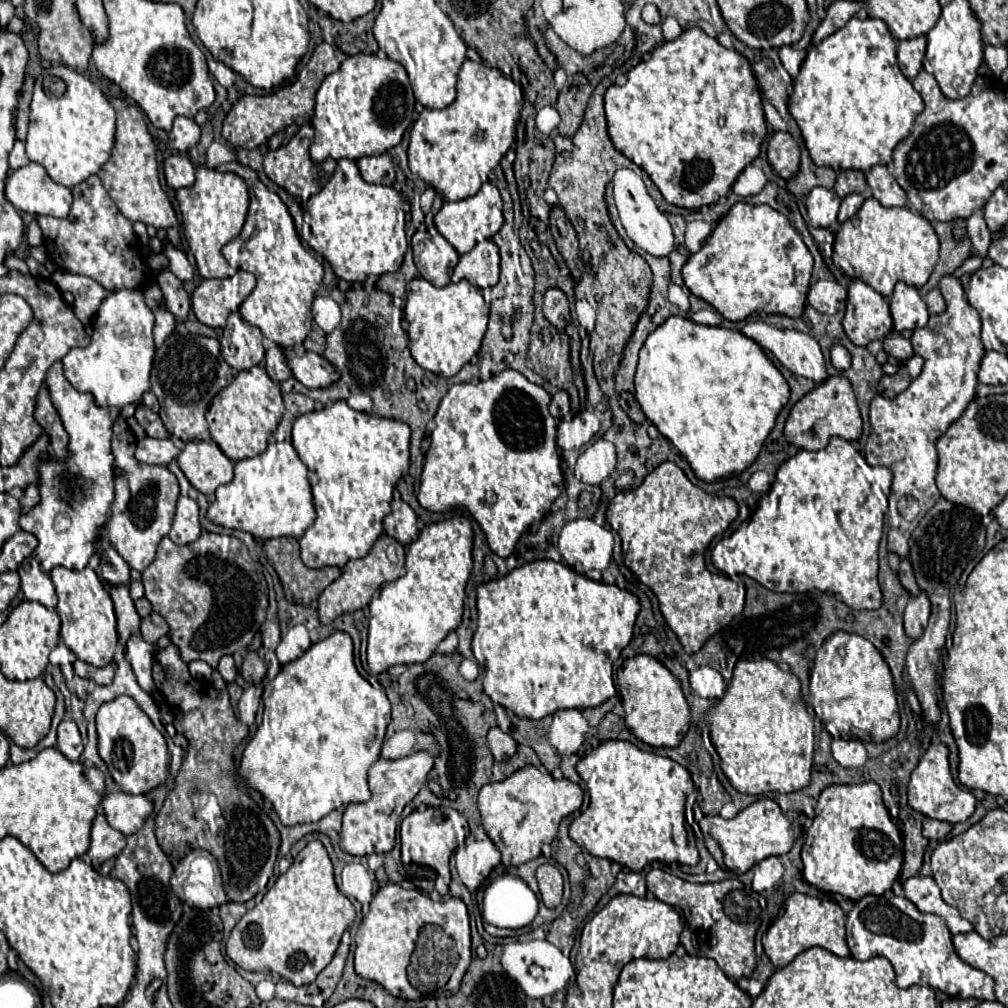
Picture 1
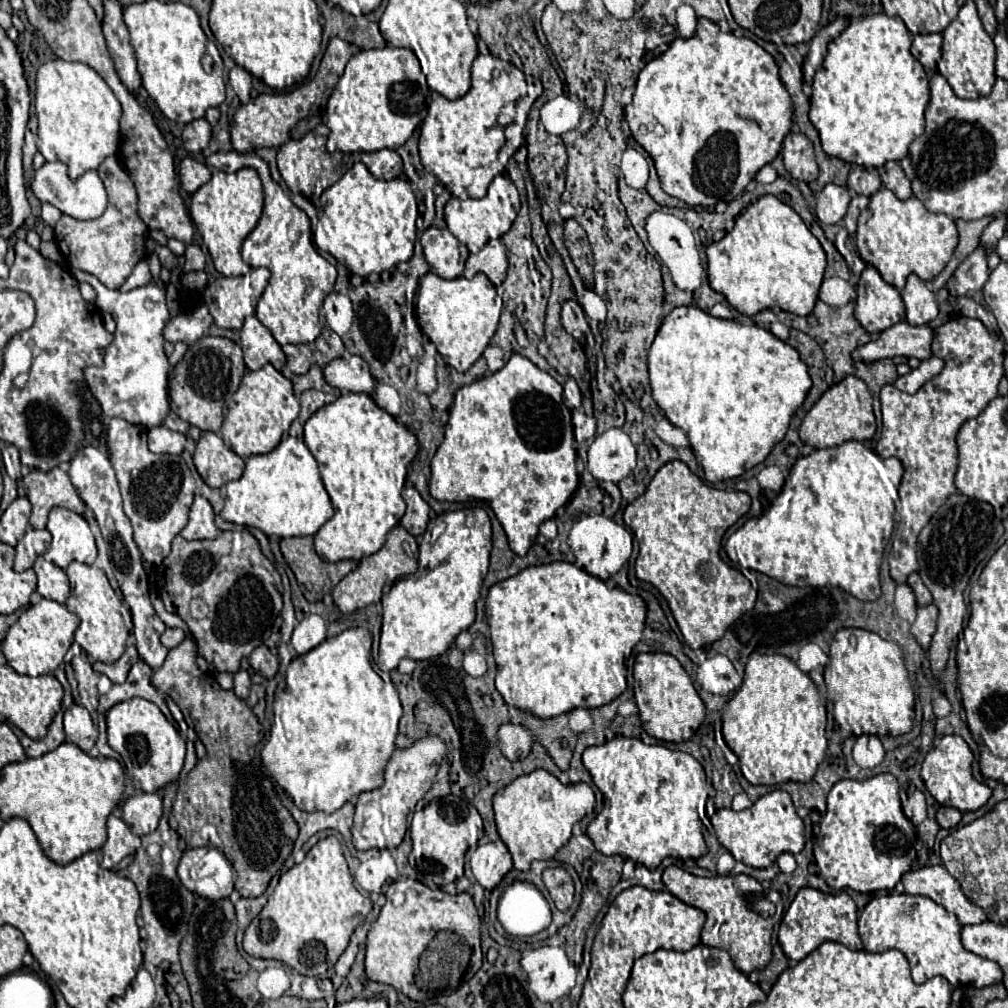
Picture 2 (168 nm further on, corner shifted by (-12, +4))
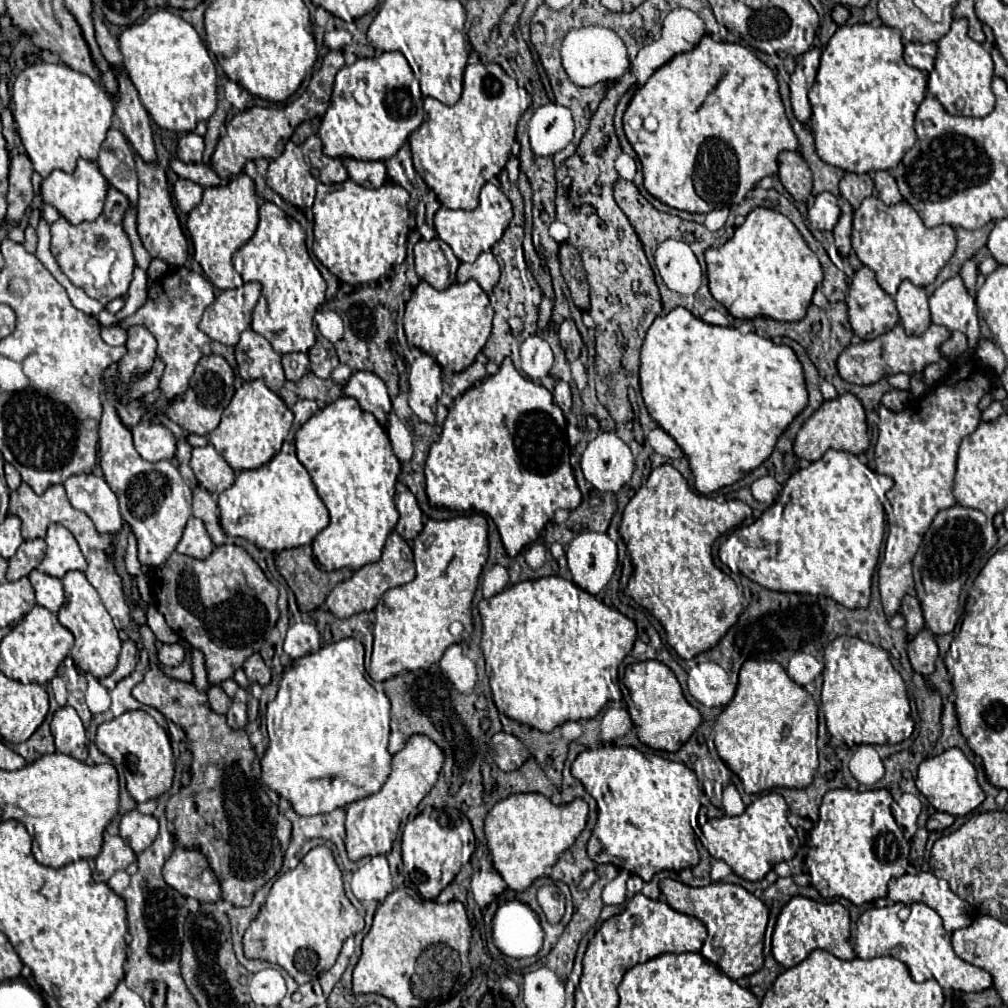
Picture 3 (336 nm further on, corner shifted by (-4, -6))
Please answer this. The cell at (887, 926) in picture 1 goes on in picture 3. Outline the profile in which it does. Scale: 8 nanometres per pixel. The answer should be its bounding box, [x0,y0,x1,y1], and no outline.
[854,904,993,992]

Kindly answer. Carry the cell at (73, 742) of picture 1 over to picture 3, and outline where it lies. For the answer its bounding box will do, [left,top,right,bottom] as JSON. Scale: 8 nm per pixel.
[51,706,87,760]

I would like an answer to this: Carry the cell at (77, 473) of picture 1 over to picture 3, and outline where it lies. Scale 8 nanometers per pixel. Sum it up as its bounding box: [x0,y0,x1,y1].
[37,524,87,578]

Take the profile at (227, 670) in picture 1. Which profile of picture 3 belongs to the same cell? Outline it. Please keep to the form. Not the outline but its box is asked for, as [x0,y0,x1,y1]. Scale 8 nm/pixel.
[227,702,247,730]

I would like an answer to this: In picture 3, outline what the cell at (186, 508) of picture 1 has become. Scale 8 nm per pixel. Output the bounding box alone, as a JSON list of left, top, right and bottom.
[177,516,215,560]

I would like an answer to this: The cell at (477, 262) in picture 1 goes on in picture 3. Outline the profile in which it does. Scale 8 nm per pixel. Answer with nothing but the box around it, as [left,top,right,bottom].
[457,252,499,294]

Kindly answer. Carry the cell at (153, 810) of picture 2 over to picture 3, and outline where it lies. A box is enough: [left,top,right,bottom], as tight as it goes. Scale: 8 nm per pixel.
[119,810,159,854]

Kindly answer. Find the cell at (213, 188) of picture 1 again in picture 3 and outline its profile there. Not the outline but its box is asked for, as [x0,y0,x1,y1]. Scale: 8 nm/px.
[187,172,259,290]

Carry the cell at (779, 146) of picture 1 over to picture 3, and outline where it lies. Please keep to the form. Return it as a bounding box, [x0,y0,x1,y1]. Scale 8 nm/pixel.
[779,152,813,202]

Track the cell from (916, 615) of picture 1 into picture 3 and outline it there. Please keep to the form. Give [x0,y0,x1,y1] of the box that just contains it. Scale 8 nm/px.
[907,630,937,676]

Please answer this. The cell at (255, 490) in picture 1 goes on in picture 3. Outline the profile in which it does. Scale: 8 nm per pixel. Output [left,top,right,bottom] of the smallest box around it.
[219,452,329,552]

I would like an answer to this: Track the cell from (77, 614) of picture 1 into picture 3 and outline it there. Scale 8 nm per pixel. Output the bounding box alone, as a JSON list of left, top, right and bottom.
[59,572,121,680]

